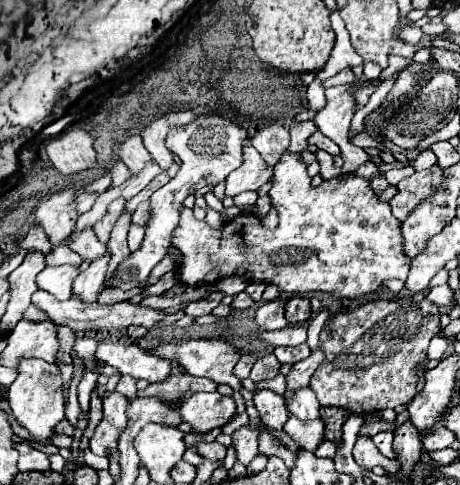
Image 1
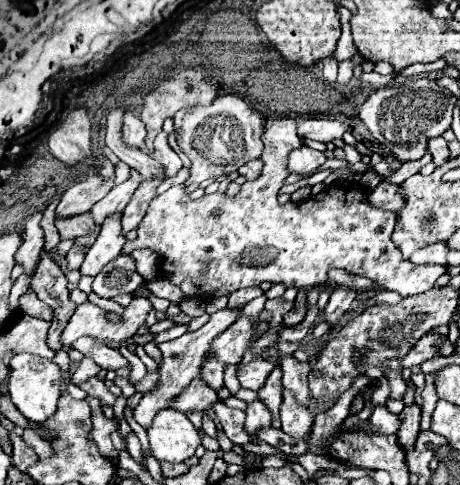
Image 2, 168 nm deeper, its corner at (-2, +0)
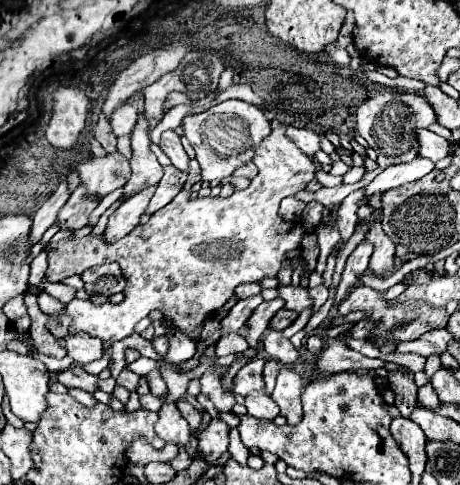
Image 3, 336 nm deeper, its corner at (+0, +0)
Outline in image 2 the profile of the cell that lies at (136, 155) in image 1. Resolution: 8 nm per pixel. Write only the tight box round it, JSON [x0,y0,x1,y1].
[122,113,146,151]

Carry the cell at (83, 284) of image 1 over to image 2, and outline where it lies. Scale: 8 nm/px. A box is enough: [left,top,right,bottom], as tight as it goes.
[80,215,126,277]

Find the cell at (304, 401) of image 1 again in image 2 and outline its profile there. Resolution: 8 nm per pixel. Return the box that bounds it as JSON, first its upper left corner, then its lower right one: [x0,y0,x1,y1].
[282,355,312,407]

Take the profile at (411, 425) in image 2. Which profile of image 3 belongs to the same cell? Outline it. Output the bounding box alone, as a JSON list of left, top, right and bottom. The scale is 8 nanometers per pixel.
[388,371,416,417]

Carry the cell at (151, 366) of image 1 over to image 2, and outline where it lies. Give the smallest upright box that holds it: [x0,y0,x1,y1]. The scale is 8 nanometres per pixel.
[72,337,128,371]

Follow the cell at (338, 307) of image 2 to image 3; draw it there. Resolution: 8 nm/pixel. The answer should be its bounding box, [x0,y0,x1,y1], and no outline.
[336,239,374,303]

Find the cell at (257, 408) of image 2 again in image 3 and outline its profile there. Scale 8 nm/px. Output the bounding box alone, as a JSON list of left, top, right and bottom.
[246,391,280,419]

